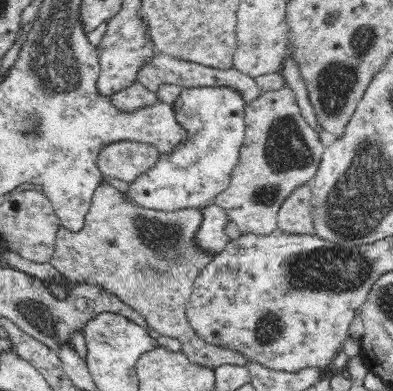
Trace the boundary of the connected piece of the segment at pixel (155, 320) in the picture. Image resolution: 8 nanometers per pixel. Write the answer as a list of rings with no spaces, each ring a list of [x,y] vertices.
[[[102,182],[93,194],[83,229],[73,233],[59,225],[50,262],[72,285],[87,282],[105,288],[135,309],[159,336],[179,339],[183,353],[196,365],[210,369],[223,365],[247,366],[249,362],[241,353],[205,342],[195,334],[187,321],[186,310],[195,280],[203,267],[207,267],[215,256],[195,246],[195,233],[201,227],[201,221],[203,214],[200,209],[187,207],[168,212],[147,209],[130,203],[119,190]]]

